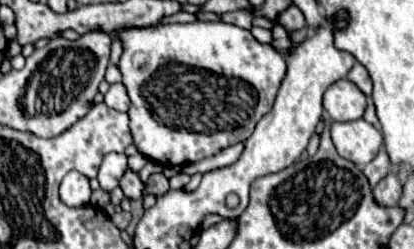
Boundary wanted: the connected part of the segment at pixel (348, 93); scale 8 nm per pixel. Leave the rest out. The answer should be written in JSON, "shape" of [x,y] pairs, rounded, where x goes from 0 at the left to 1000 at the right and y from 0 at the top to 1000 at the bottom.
{"shape":[[[819,317],[780,382],[780,438],[809,486],[857,486],[877,470],[882,382],[857,333]]]}

